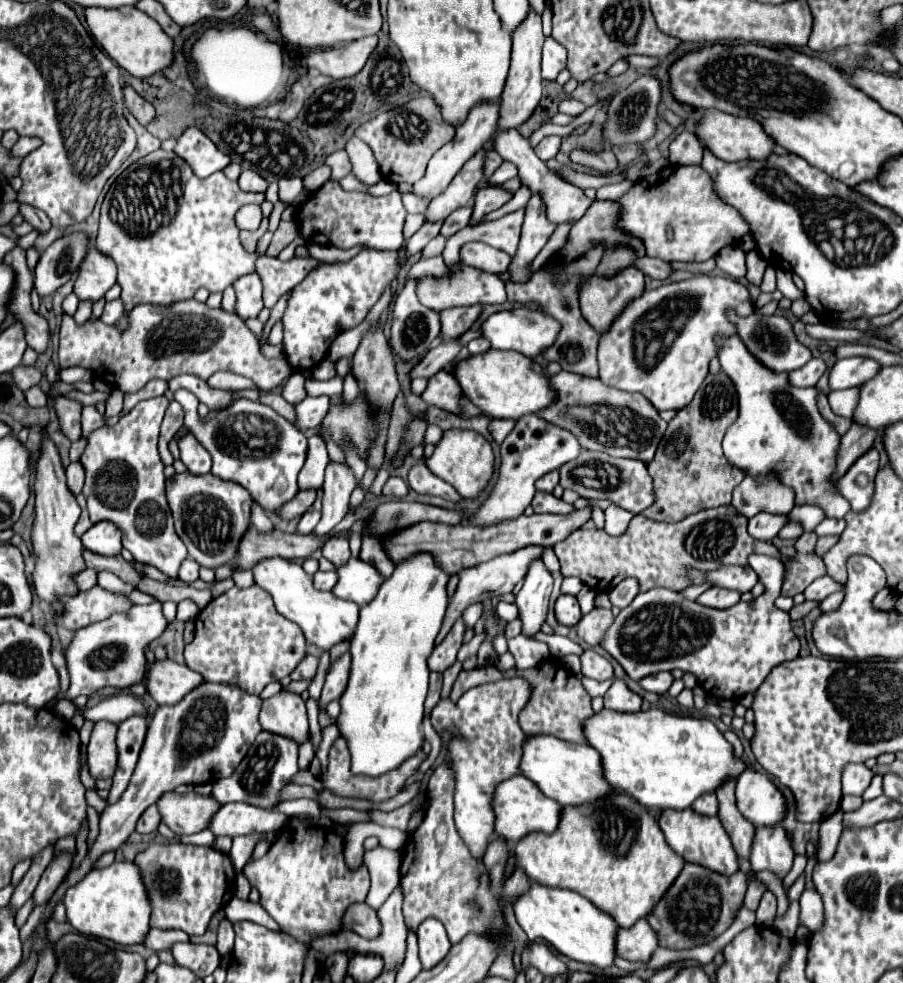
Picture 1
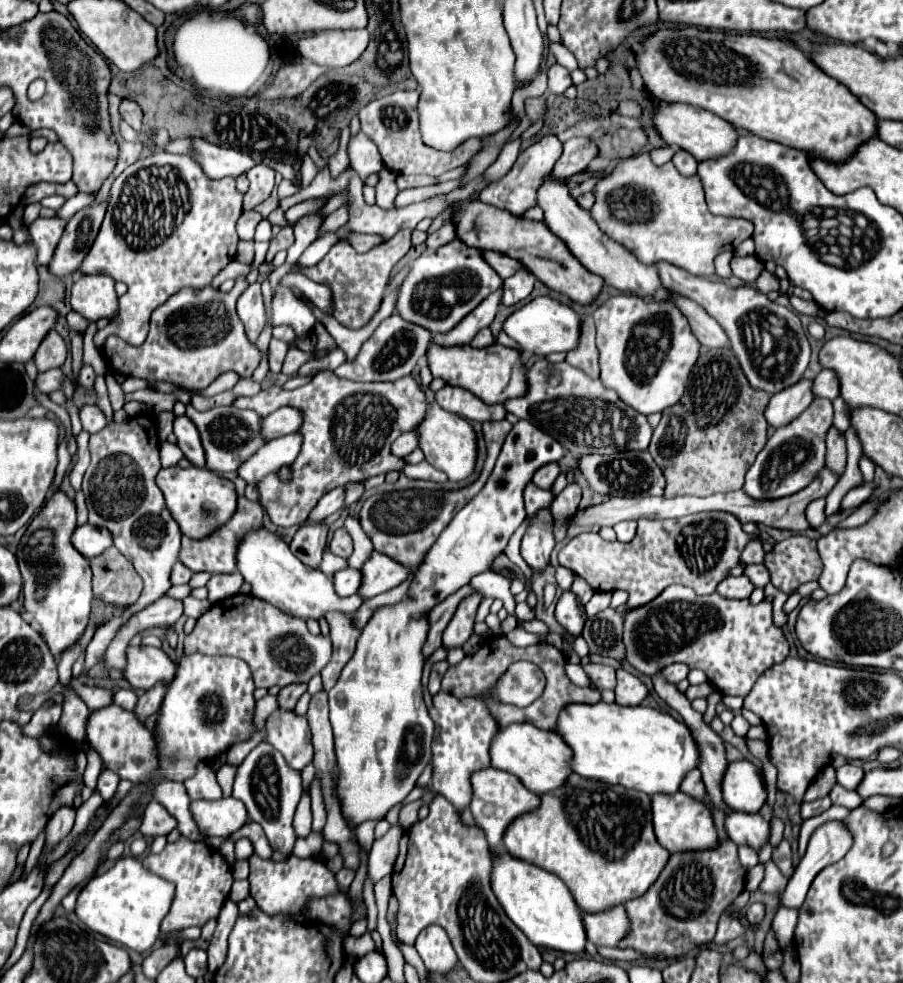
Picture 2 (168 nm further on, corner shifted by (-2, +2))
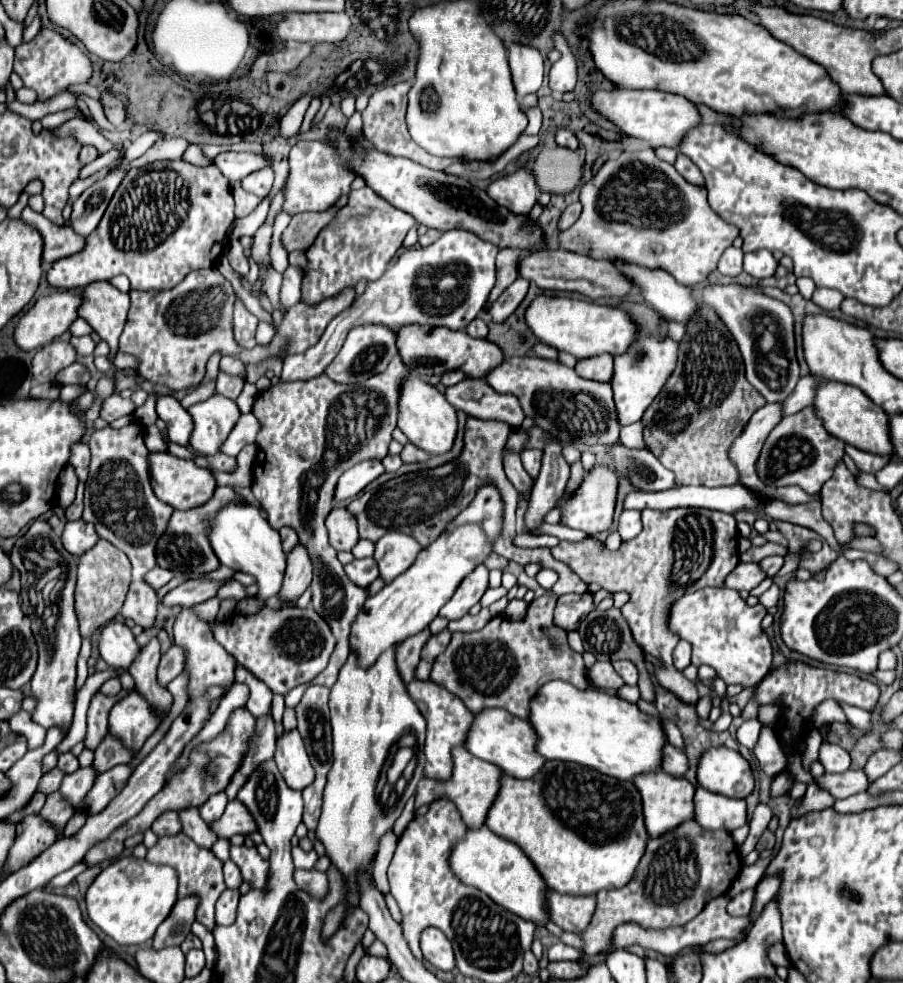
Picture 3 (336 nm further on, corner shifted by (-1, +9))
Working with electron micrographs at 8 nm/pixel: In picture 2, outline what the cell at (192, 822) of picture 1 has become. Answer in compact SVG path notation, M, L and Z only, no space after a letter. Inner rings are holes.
M220 798L216 802L192 802L192 814L202 834L228 838L238 832L244 824L248 824L246 808L236 798Z

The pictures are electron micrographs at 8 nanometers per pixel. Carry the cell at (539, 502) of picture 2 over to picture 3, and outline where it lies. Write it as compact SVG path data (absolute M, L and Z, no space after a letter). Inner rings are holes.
M505 451L505 455L503 455L503 467L505 467L507 479L513 483L513 487L517 489L519 495L525 495L527 491L531 491L531 487L533 487L535 481L533 481L533 479L529 477L529 473L523 469L519 455Z

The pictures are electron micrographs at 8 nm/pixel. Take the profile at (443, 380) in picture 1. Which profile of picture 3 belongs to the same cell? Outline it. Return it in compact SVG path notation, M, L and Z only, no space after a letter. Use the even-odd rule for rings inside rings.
M463 379L457 385L447 387L445 399L457 411L465 411L469 417L505 421L515 429L521 427L521 421L525 419L515 395L499 395L489 387L487 381Z

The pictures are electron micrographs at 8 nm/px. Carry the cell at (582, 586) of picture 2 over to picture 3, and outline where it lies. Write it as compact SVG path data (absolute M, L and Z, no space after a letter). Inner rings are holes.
M467 419L467 431L465 431L465 449L459 457L459 461L451 461L443 467L429 469L429 471L419 471L419 473L407 473L401 477L395 477L387 481L385 485L377 489L363 491L359 497L355 497L347 509L349 513L355 515L357 527L359 527L359 537L369 539L369 541L379 541L385 533L389 531L399 531L415 541L419 541L421 547L427 547L433 543L445 525L463 509L467 503L475 497L475 491L485 485L485 483L495 483L499 487L503 499L505 499L505 513L503 513L503 535L495 541L493 551L519 563L537 563L541 567L549 567L559 573L559 581L555 583L555 595L565 595L565 593L587 593L589 587L579 579L579 575L565 563L557 561L551 555L551 549L547 547L535 547L535 549L523 549L513 543L517 531L515 531L515 507L517 507L517 491L515 487L507 481L505 471L503 471L503 447L507 441L511 427L503 421L483 421L483 419Z

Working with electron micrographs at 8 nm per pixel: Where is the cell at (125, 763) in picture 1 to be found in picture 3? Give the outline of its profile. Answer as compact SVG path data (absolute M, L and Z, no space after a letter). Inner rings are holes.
M171 645L171 649L161 657L161 663L157 669L159 685L167 687L167 683L173 681L181 671L183 671L183 649Z

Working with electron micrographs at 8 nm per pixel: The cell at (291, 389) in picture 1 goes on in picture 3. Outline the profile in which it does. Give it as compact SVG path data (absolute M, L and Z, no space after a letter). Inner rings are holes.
M395 357L387 371L373 375L371 379L363 381L363 385L343 385L331 381L327 375L319 375L317 379L307 379L307 381L291 381L291 383L275 383L267 391L259 393L255 403L253 403L253 413L255 417L261 419L263 429L257 435L257 469L259 475L253 475L253 485L251 491L255 499L261 503L261 507L267 511L267 519L275 529L281 529L283 525L293 527L299 533L299 541L311 551L311 561L313 561L313 581L311 581L311 591L313 591L313 609L327 621L331 627L337 645L331 655L331 661L327 665L327 671L321 671L313 681L299 685L285 695L285 706L294 708L302 699L307 687L310 685L323 685L331 687L337 681L337 673L341 665L349 657L349 635L351 635L351 625L357 619L357 613L363 609L363 603L367 599L367 593L361 587L355 587L345 571L343 565L337 559L337 551L329 545L329 533L325 527L325 519L333 509L333 489L349 467L377 457L379 461L389 453L389 443L391 443L391 433L397 427L397 415L399 415L399 395L403 381L407 379L409 369L401 361L401 357Z

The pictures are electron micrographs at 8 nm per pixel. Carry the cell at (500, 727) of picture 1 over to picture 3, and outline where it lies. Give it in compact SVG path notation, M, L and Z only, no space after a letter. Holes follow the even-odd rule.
M411 681L409 693L413 697L413 701L417 703L417 707L421 709L421 713L427 719L427 741L425 741L425 755L427 755L427 763L425 763L425 777L427 779L437 779L437 781L449 781L451 779L451 771L453 771L453 747L463 747L463 743L467 741L467 735L471 731L471 725L475 721L475 713L469 711L465 707L465 703L455 697L453 693L449 693L445 687L439 687L437 683L431 681Z

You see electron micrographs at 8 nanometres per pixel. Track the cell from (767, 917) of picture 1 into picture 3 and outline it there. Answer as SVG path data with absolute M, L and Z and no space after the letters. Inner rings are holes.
M747 889L741 895L731 899L731 903L727 905L727 911L733 917L747 917L751 913L751 907L753 907L753 889Z

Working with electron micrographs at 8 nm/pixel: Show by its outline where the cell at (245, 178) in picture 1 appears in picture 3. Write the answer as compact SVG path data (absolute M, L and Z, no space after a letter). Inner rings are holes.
M263 167L259 171L253 171L251 175L247 175L243 181L243 189L265 199L271 191L271 185L273 185L273 171L269 167Z

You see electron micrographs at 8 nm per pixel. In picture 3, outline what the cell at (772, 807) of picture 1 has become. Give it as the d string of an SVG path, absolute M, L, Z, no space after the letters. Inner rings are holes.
M713 747L703 753L697 781L709 791L733 799L747 799L755 789L749 763L739 751L731 751L727 747Z

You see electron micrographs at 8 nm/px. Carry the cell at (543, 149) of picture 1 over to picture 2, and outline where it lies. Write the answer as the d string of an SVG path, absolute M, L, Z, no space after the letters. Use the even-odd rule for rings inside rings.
M552 134L542 136L542 138L536 140L534 144L530 144L526 150L522 150L520 156L518 156L518 160L514 162L512 170L510 170L504 178L500 178L500 180L492 182L490 186L486 186L486 188L480 192L478 198L480 198L484 204L496 206L496 208L506 208L508 212L512 212L512 214L516 214L516 216L524 214L528 208L536 206L538 188L542 186L544 178L548 176L548 172L552 170L552 166L554 166L556 160L560 158L560 154L562 154L562 142L560 142L556 136L552 136Z

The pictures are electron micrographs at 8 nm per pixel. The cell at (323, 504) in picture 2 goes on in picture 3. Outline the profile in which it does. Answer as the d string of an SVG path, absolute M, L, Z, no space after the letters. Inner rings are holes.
M377 459L357 463L355 467L347 469L347 471L339 477L339 481L337 481L335 501L345 501L345 499L355 497L361 489L365 489L365 487L367 487L373 479L377 479L383 471L385 471L385 469L383 469L381 461L377 461Z

